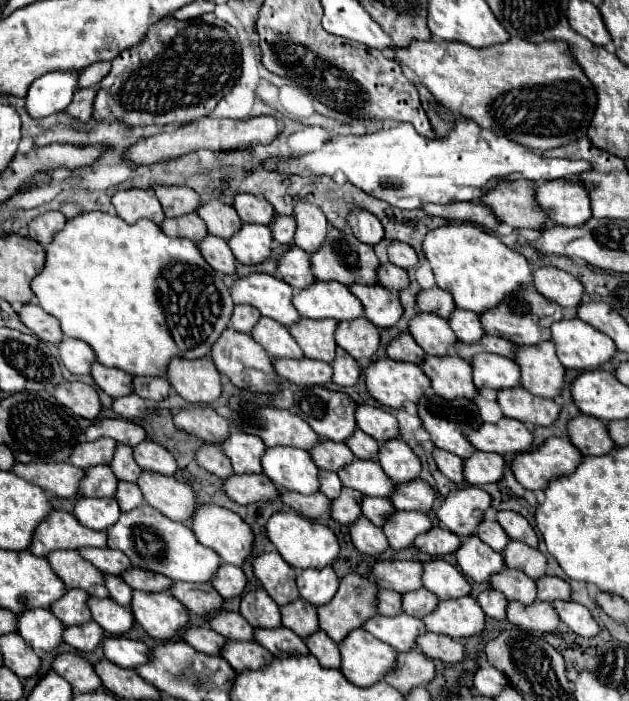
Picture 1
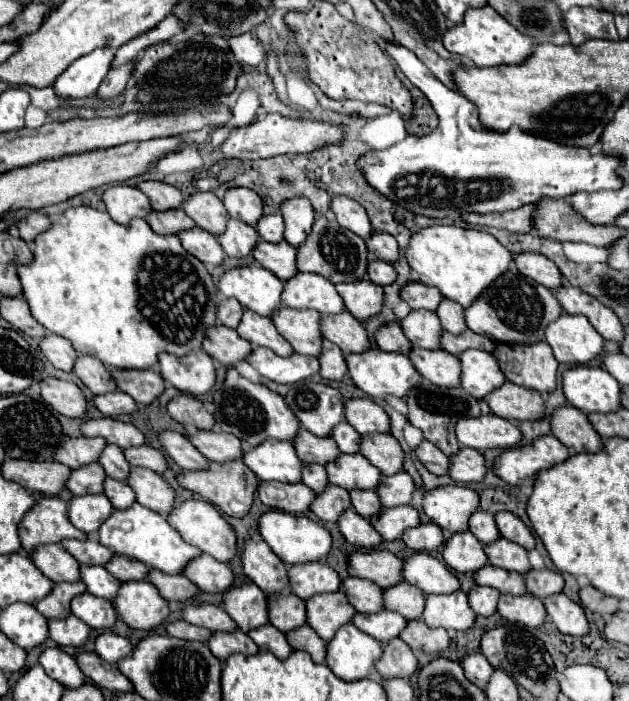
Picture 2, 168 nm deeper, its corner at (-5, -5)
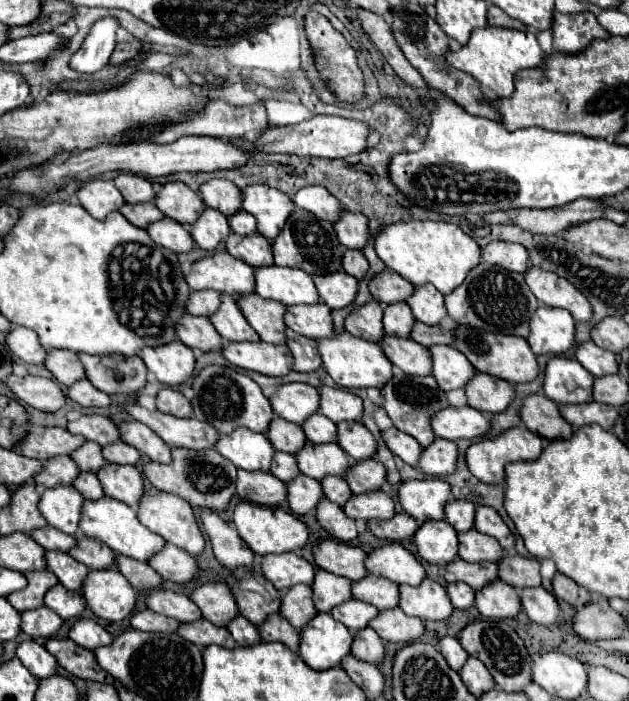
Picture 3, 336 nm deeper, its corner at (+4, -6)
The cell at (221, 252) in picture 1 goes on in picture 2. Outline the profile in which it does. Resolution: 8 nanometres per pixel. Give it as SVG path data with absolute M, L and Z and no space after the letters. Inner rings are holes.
M190 228L190 230L180 230L176 236L180 238L180 244L184 246L184 250L196 256L200 262L212 264L212 266L222 264L226 254L224 250L220 250L220 244L210 232L202 228Z

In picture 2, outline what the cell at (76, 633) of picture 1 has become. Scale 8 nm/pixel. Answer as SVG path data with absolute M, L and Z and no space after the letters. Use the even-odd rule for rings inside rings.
M66 616L66 618L56 618L56 620L50 618L48 634L58 646L80 648L88 638L90 628L84 626L84 622L80 622L80 618L76 616Z

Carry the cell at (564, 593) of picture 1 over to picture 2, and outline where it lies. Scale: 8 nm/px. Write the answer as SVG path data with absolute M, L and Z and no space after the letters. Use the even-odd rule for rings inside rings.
M532 568L530 572L524 574L524 582L526 582L528 594L532 594L540 600L544 600L550 594L558 594L564 588L564 580L562 580L560 572L550 570L550 568L542 568L542 570Z

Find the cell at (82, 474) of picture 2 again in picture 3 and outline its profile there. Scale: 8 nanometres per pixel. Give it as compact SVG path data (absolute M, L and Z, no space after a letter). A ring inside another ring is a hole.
M59 455L49 459L43 465L43 471L39 475L35 475L35 483L39 487L51 489L51 487L69 487L75 481L75 475L79 475L79 467L75 467L75 461L67 455Z

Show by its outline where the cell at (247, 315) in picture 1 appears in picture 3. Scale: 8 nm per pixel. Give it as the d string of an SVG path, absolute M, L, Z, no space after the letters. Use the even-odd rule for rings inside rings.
M193 291L187 301L187 313L211 317L219 309L219 293L217 291Z

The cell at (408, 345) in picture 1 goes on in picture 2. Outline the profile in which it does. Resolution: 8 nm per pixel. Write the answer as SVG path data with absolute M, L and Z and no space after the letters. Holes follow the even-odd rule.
M398 322L382 324L382 326L376 330L374 340L376 340L378 348L384 350L384 352L404 352L404 354L406 354L408 348L412 348Z

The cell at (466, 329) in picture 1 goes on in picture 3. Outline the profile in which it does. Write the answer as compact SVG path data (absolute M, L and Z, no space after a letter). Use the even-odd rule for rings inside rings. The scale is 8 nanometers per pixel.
M431 285L417 287L407 303L413 309L415 319L425 325L439 325L441 319L447 315L443 307L443 295Z

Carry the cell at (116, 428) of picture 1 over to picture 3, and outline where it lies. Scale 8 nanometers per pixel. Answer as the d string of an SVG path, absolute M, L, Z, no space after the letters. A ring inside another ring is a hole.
M81 415L79 419L69 421L67 431L73 435L83 435L87 441L95 441L101 447L121 441L117 425L103 415Z

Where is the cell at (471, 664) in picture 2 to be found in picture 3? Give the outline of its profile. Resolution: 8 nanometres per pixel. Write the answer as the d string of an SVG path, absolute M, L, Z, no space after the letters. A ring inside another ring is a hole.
M443 637L437 645L437 649L443 653L445 661L449 663L449 667L453 671L461 671L463 663L467 663L467 651L463 651L461 643L455 639L455 637Z

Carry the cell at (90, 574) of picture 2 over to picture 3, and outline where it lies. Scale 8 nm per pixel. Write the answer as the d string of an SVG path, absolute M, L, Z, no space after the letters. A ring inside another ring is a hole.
M47 551L47 569L51 569L59 583L65 585L69 591L81 591L83 583L89 575L89 569L75 561L67 553L57 553L57 551Z

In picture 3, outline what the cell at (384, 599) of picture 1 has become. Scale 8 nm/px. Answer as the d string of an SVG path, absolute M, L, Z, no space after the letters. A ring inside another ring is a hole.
M319 569L317 575L315 575L315 581L311 585L317 611L331 613L337 605L343 605L345 601L353 599L351 585L353 585L351 579L339 577L335 573L327 573L327 571Z

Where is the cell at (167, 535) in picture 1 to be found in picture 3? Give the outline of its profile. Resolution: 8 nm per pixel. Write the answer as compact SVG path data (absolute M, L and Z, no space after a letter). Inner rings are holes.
M103 497L99 501L85 501L79 529L87 537L99 539L105 545L109 545L117 555L125 555L125 557L131 557L137 561L149 561L151 555L157 555L167 545L167 541L161 535L155 535L153 531L143 527L143 523L139 523L135 509L131 509L123 501L115 501L111 497Z

